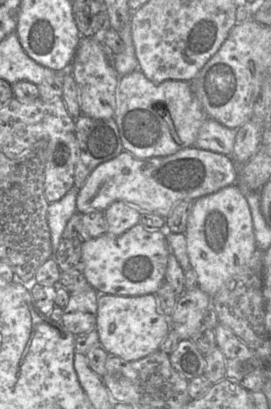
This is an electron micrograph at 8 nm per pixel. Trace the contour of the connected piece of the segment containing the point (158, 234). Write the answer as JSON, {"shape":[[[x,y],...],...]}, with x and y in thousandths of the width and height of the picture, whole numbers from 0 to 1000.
{"shape":[[[517,543],[446,575],[387,570],[303,594],[303,667],[362,714],[432,724],[572,719],[609,687],[631,619],[609,557],[546,565]]]}

